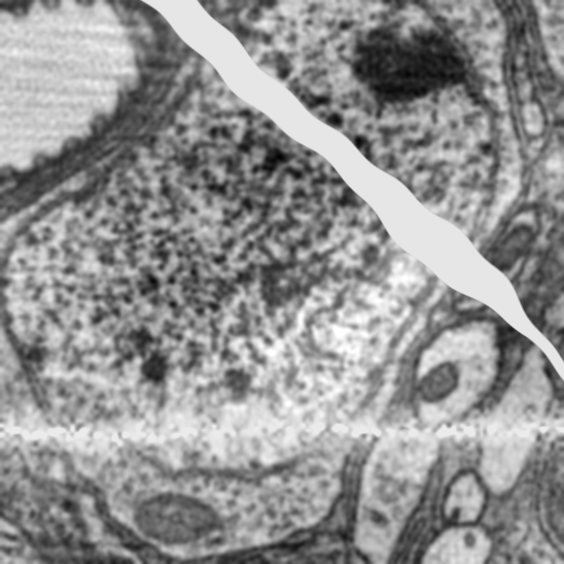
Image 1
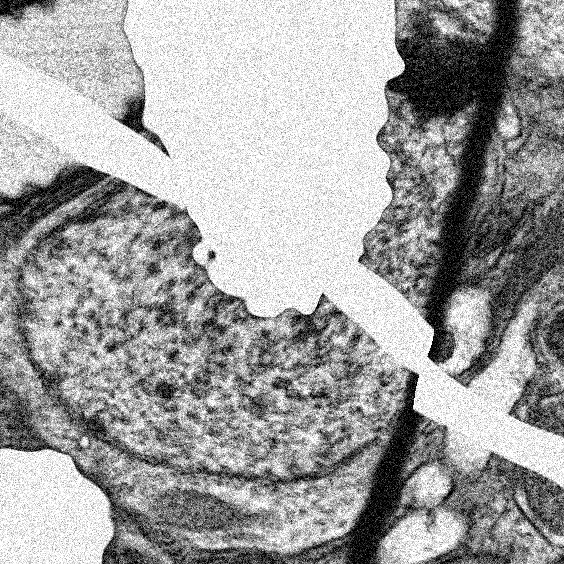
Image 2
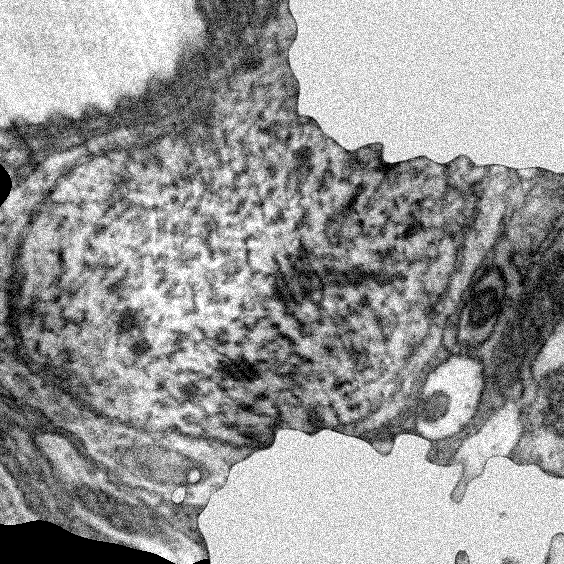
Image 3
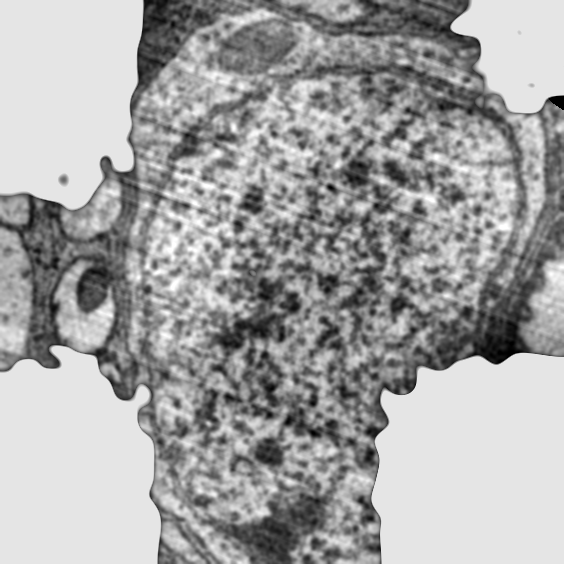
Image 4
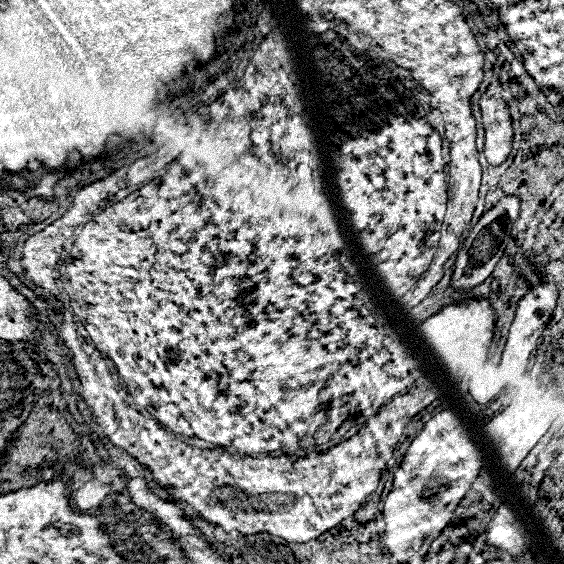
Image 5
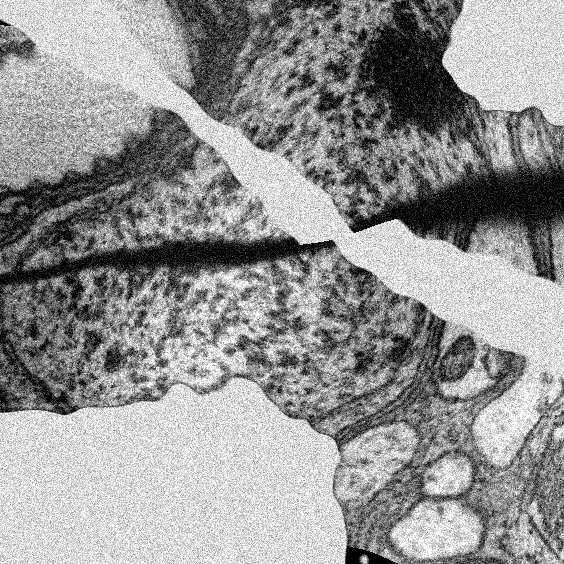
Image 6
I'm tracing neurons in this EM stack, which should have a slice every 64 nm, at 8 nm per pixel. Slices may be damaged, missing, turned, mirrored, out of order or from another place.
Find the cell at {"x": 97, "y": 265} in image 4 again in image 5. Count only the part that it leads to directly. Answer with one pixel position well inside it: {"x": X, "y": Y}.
{"x": 455, "y": 339}

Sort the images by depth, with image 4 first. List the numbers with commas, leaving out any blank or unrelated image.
4, 3, 1, 2, 6, 5

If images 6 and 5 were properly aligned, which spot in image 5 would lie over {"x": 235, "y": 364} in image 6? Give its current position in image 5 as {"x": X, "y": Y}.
{"x": 310, "y": 356}

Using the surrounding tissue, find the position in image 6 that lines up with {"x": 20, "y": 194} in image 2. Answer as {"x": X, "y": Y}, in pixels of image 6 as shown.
{"x": 32, "y": 187}

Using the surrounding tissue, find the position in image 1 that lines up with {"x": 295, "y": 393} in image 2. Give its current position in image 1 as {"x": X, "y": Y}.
{"x": 270, "y": 367}

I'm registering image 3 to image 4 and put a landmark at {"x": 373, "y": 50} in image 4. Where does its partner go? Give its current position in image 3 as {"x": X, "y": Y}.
{"x": 38, "y": 396}

